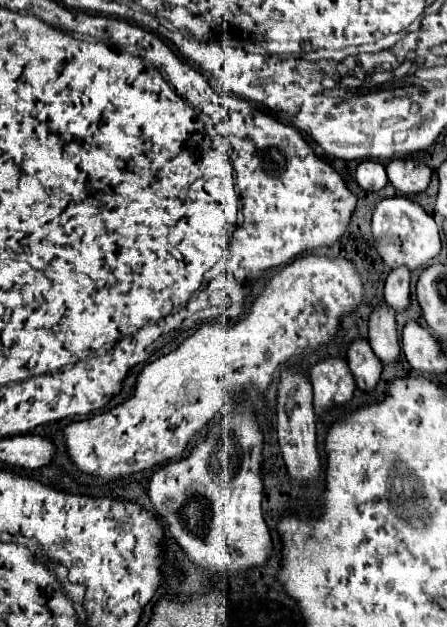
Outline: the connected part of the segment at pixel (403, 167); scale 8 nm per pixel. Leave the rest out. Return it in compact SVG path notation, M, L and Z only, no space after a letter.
M399 158L387 164L387 176L397 190L417 194L427 190L431 182L431 168L417 158Z

